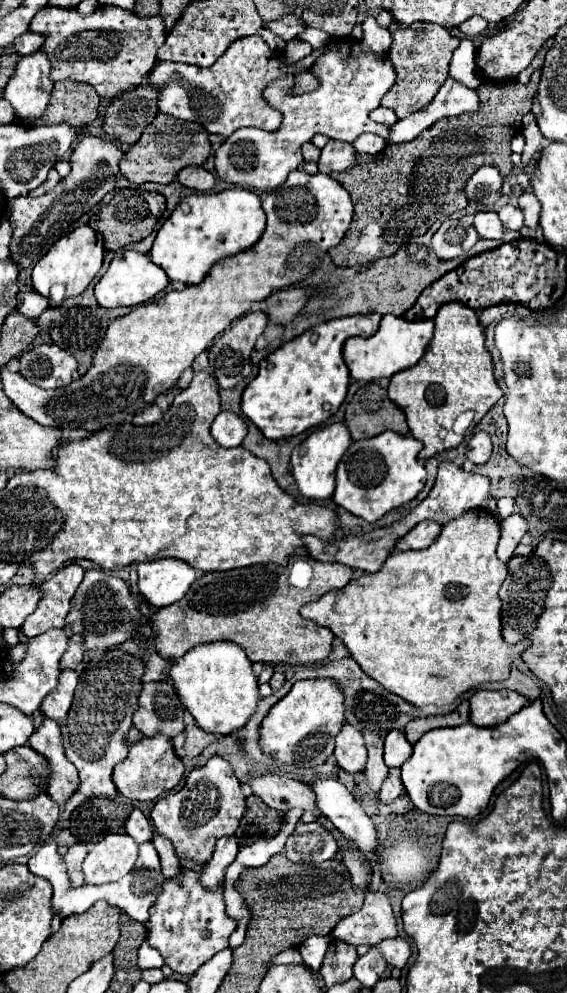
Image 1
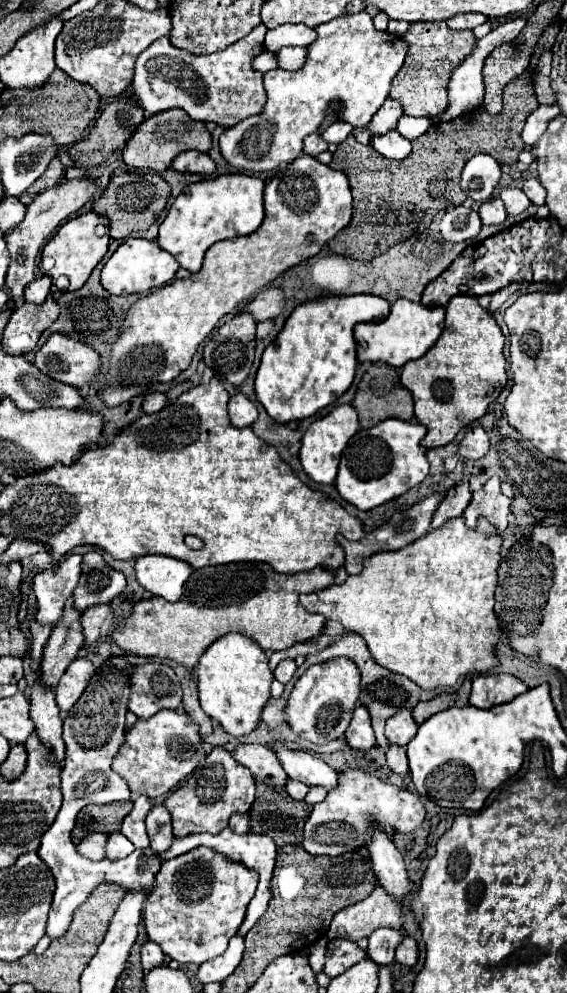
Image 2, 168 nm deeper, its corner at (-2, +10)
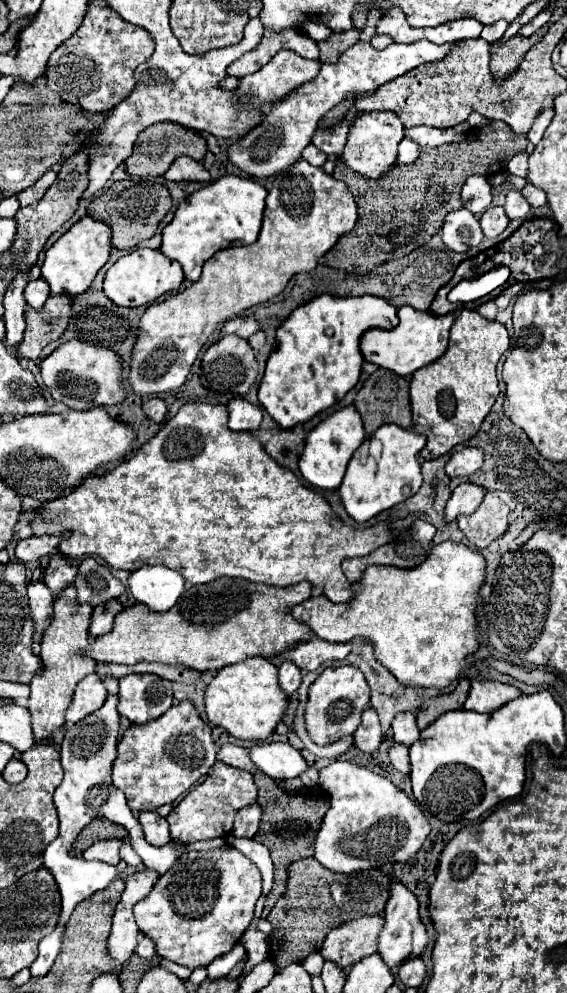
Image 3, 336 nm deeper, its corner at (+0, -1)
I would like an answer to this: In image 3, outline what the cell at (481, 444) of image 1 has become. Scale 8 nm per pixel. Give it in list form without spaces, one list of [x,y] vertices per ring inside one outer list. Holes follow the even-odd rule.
[[[462,448],[460,452],[452,454],[448,464],[444,466],[444,472],[448,478],[458,478],[458,476],[472,476],[480,466],[482,466],[482,456],[484,452],[480,448]]]

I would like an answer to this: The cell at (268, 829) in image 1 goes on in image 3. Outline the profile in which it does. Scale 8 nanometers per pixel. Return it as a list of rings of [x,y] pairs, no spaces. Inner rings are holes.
[[[258,770],[254,774],[254,782],[258,786],[258,802],[262,806],[262,796],[266,800],[264,812],[262,812],[262,820],[260,820],[260,828],[254,836],[254,840],[262,842],[274,860],[274,886],[268,892],[266,898],[266,906],[264,906],[264,914],[262,918],[268,918],[272,906],[276,904],[276,900],[284,894],[286,890],[286,882],[288,882],[288,864],[302,860],[302,858],[310,858],[314,856],[314,838],[316,832],[322,826],[322,818],[330,808],[330,800],[328,794],[322,788],[302,788],[298,792],[286,792],[282,790],[272,778],[262,776],[262,772]],[[308,836],[310,836],[310,844],[308,844]]]

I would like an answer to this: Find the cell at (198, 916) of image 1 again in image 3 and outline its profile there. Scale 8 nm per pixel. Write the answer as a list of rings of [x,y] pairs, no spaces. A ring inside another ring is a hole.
[[[222,846],[206,852],[184,852],[172,868],[158,878],[152,892],[134,906],[134,916],[142,934],[146,934],[162,958],[178,962],[182,966],[206,968],[214,958],[232,950],[240,942],[244,930],[254,916],[254,904],[262,892],[262,878],[256,864],[246,858],[234,846]]]

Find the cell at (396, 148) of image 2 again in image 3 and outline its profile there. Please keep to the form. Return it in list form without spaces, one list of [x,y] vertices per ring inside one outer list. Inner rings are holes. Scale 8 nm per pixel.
[[[402,138],[398,146],[398,164],[412,164],[420,156],[422,148],[412,138]]]

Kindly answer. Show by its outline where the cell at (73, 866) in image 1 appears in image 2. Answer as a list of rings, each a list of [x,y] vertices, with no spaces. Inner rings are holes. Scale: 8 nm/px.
[[[92,833],[88,837],[84,837],[80,841],[80,845],[76,847],[78,853],[90,861],[102,861],[106,855],[104,855],[104,843],[106,843],[106,837],[108,835],[102,835],[102,833]]]

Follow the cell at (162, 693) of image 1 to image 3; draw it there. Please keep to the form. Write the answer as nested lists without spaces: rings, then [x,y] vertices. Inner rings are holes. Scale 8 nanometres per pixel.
[[[128,674],[120,678],[118,712],[134,724],[146,724],[162,716],[172,704],[172,682],[156,674]]]

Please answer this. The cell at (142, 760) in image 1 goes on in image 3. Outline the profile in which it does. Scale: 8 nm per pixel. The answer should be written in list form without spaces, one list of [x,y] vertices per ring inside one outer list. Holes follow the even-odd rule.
[[[182,700],[170,706],[160,718],[146,724],[138,724],[138,726],[132,724],[126,730],[126,734],[118,744],[118,758],[114,762],[112,780],[114,780],[114,786],[126,794],[126,800],[132,812],[156,810],[162,804],[176,802],[184,792],[188,792],[194,784],[198,784],[200,778],[204,778],[208,770],[214,766],[214,762],[216,762],[216,746],[212,740],[210,726],[200,718],[192,700]]]

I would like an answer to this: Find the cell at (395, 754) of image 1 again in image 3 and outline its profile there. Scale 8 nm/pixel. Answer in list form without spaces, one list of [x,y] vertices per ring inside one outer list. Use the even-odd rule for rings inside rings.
[[[400,712],[392,720],[392,730],[394,730],[394,742],[406,744],[406,746],[416,742],[420,736],[420,728],[416,726],[416,714],[414,712]]]

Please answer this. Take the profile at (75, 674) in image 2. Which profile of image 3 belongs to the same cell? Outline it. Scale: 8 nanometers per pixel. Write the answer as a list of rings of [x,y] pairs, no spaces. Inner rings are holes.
[[[96,674],[86,676],[86,678],[76,686],[72,704],[70,704],[70,708],[68,708],[66,722],[72,726],[72,724],[76,724],[78,720],[84,720],[86,716],[94,714],[96,710],[100,710],[100,706],[104,704],[106,696],[108,696],[108,690],[106,690],[104,682],[102,682]]]

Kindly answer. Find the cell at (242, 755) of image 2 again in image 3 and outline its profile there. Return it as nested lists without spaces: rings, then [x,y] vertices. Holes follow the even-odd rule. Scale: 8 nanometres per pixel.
[[[224,744],[222,748],[220,748],[220,760],[224,762],[224,764],[230,764],[230,766],[234,766],[234,768],[240,768],[240,770],[248,770],[248,772],[254,772],[256,770],[256,766],[248,760],[248,752],[246,752],[246,748],[242,748],[242,746],[236,746],[236,744]]]

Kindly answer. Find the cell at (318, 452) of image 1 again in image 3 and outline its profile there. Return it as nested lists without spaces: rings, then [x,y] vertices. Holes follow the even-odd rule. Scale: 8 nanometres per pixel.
[[[346,406],[346,408],[340,408],[340,410],[332,412],[306,438],[306,446],[304,446],[304,452],[300,456],[300,472],[302,472],[302,476],[316,488],[336,490],[340,486],[342,478],[344,478],[348,460],[352,458],[354,450],[364,440],[366,440],[364,424],[362,424],[362,418],[360,418],[360,414],[358,414],[358,410],[354,406]]]

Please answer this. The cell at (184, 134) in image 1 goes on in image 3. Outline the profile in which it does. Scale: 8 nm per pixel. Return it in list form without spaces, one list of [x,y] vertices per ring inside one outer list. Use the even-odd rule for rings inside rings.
[[[160,122],[154,126],[148,126],[144,132],[140,132],[132,156],[126,160],[126,170],[132,176],[142,176],[142,178],[152,178],[152,176],[162,176],[170,164],[178,156],[190,156],[194,160],[202,160],[206,154],[206,140],[190,128],[184,128],[176,122]]]

